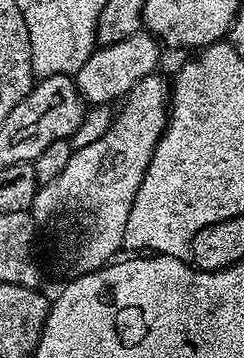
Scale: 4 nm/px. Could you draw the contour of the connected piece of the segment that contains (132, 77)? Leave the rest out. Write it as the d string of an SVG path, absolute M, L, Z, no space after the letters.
M145 30L131 34L131 38L123 38L123 42L94 47L87 62L83 62L83 66L75 74L77 89L90 105L109 104L117 99L120 101L129 95L140 80L158 71L157 59L161 52L163 53L163 48L157 36Z

